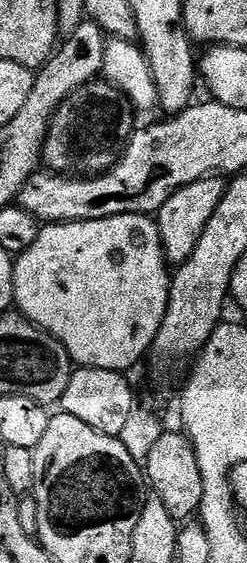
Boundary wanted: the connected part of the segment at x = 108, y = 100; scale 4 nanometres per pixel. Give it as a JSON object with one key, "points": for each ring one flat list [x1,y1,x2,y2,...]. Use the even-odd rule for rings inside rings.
{"points":[[93,81,78,88,52,118,44,141,43,166,49,172,69,177,91,177,108,171,119,161,132,138,137,126,135,117,132,104,111,83]]}

